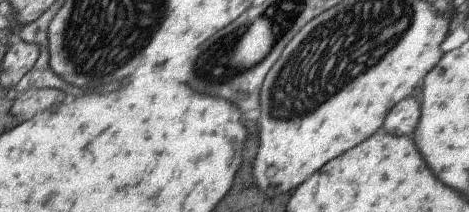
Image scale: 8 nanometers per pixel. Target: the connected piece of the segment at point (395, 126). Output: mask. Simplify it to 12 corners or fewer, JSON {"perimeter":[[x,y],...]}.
{"perimeter":[[409,96],[391,109],[382,129],[411,136],[421,103]]}

